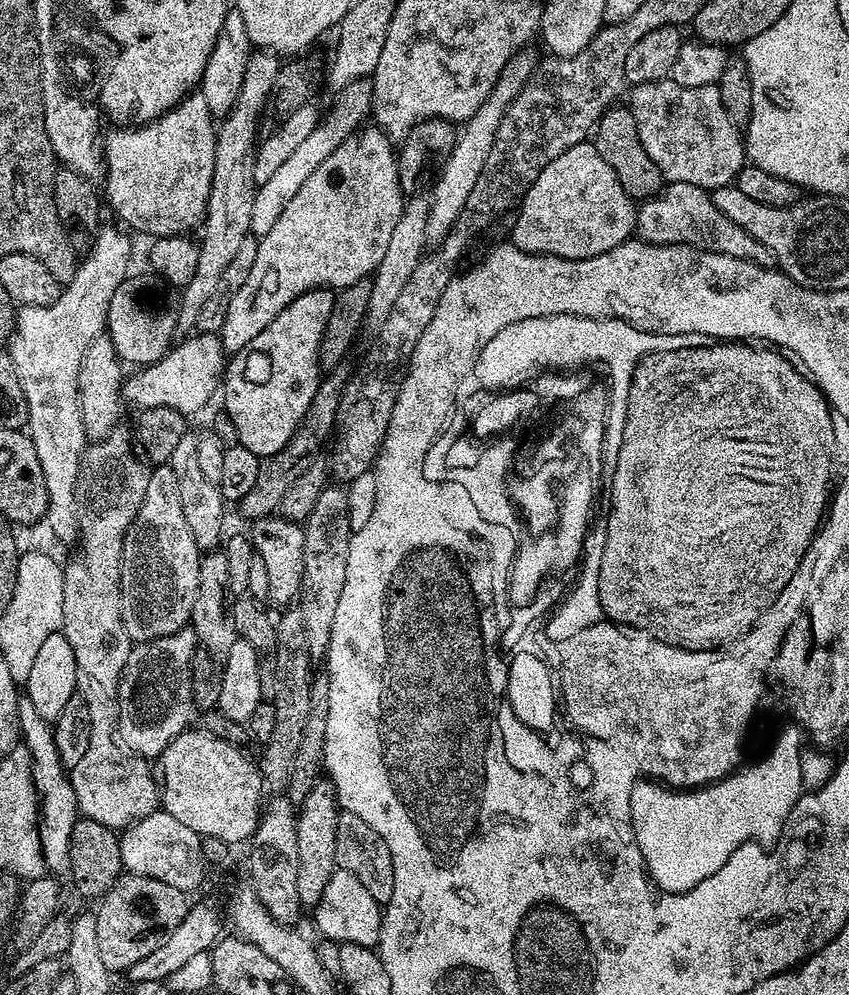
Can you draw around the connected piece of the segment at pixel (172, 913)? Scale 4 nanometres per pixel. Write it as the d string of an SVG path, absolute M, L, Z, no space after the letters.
M121 875L109 892L99 901L100 909L94 912L98 930L98 954L113 974L127 973L134 962L142 962L146 954L154 954L186 918L190 907L189 893L149 876Z

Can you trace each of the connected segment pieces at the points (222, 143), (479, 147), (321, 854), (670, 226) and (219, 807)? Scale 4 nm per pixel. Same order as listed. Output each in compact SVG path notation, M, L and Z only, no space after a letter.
M253 51L248 58L246 74L242 76L242 90L231 111L219 121L214 150L214 178L208 199L208 213L205 214L202 225L204 237L199 237L198 240L200 253L194 278L190 278L190 282L179 293L180 308L175 309L177 333L188 334L196 328L203 306L218 288L222 274L233 261L242 238L250 236L251 215L258 187L254 178L254 162L258 147L260 116L264 112L268 96L274 90L281 67L281 61L273 53Z
M521 50L513 56L512 61L502 70L494 90L478 106L478 110L469 120L463 121L456 134L456 145L450 158L439 169L440 181L430 188L432 209L428 215L428 235L432 238L443 238L458 223L460 211L466 206L466 198L470 198L470 190L474 190L474 182L478 182L478 174L482 174L482 166L486 166L486 158L490 158L490 150L494 146L494 138L506 110L514 102L514 98L524 89L524 84L534 71L534 60Z
M317 782L298 806L296 818L296 833L298 834L298 898L305 909L315 909L316 903L322 898L322 890L326 890L326 882L330 882L333 872L336 871L336 851L334 838L338 838L338 818L341 809L336 802L336 793L328 782Z
M671 182L660 195L643 201L636 214L639 239L649 244L689 244L691 248L701 248L707 252L726 254L730 258L749 260L766 269L776 264L774 254L758 238L746 234L738 222L730 222L718 206L714 206L709 189L690 186L690 182Z
M186 730L178 734L154 760L156 786L160 789L159 807L169 812L182 826L190 826L198 835L210 838L222 838L230 846L236 846L239 840L247 841L256 830L262 815L262 781L260 769L243 756L241 749L227 744L222 738L203 730Z

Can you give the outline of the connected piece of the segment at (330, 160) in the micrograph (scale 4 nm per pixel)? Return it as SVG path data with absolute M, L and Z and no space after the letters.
M379 126L361 127L345 138L340 146L303 183L298 194L291 198L270 232L259 237L257 257L246 277L246 282L230 298L224 324L219 330L225 353L234 354L253 338L258 338L294 298L315 288L339 290L354 282L371 277L386 254L390 234L398 226L404 212L406 197L400 190L400 175L396 165L398 156L393 141Z

